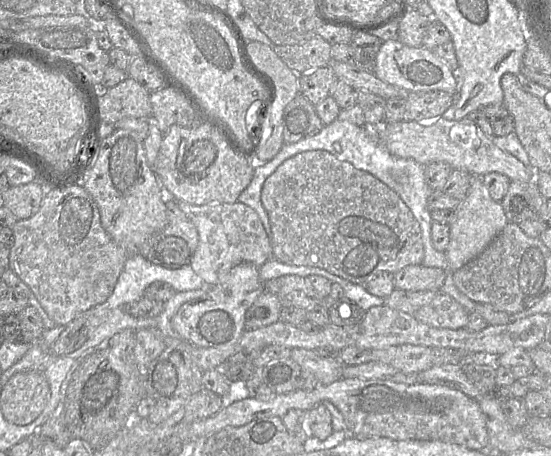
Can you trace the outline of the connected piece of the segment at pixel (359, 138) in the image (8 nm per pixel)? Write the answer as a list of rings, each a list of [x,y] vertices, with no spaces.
[[[335,120],[325,125],[322,130],[314,136],[306,137],[292,144],[282,146],[279,153],[266,163],[256,163],[253,178],[245,190],[239,195],[238,202],[251,207],[259,216],[267,236],[271,242],[272,231],[268,214],[261,202],[261,191],[265,180],[287,159],[298,153],[311,150],[325,150],[333,154],[341,161],[351,163],[355,168],[366,171],[386,184],[396,192],[403,202],[412,211],[414,217],[419,222],[424,245],[424,259],[422,265],[425,267],[435,267],[448,270],[448,261],[444,252],[434,248],[431,237],[432,217],[431,211],[427,207],[428,197],[433,192],[428,186],[424,168],[425,166],[413,159],[399,158],[392,155],[380,142],[378,129],[368,126],[358,126],[345,120]]]

